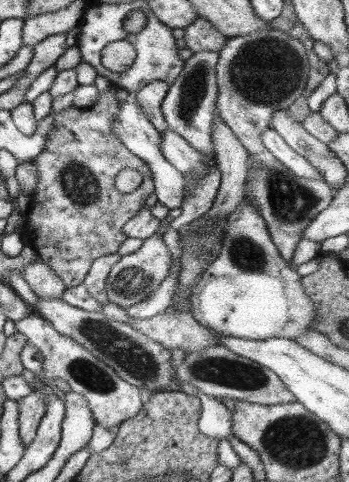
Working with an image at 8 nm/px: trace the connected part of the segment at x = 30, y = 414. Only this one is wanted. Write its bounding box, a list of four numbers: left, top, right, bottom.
[17,393,46,449]

